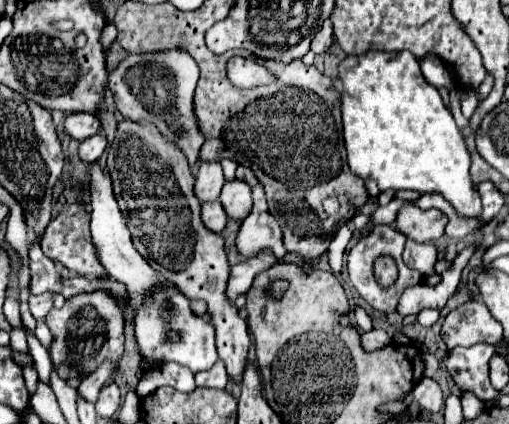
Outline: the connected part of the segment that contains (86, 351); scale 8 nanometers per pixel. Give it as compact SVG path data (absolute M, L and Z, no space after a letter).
M107 291L97 293L83 293L77 297L67 299L65 307L51 309L47 315L47 325L53 333L53 345L51 345L51 357L55 367L59 363L67 361L69 365L75 365L81 373L93 373L105 359L119 361L125 345L123 337L123 311L115 297Z

